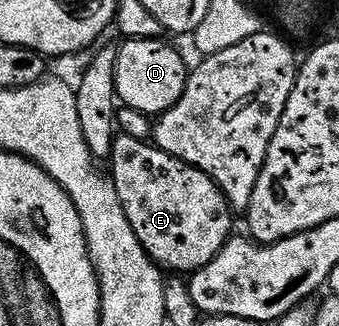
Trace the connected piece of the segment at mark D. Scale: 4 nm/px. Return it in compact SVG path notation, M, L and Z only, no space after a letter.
M130 37L119 42L114 83L120 105L129 105L134 107L134 111L149 115L159 115L176 102L178 95L182 95L189 66L184 65L183 55L164 40L160 37Z

